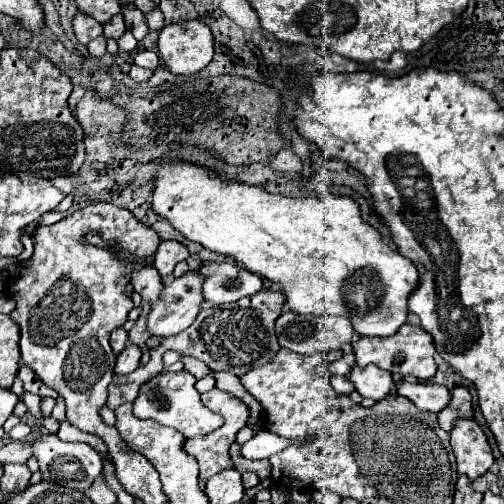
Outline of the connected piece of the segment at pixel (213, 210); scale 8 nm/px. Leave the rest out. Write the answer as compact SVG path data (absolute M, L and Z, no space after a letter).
M164 158L154 170L152 210L168 220L188 240L200 242L212 252L240 262L254 274L280 282L286 296L286 308L296 314L334 314L350 316L352 328L362 336L392 336L408 316L408 294L418 284L416 266L384 244L384 236L362 218L360 206L350 196L324 194L316 198L288 198L266 192L264 186L252 186L228 180L216 170L194 162Z

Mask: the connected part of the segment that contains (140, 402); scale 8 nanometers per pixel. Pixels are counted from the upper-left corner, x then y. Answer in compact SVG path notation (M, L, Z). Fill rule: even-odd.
M186 370L160 372L140 386L140 392L134 400L134 410L138 410L138 414L144 414L144 418L152 418L154 422L158 422L162 426L176 428L184 436L204 436L204 434L212 432L216 426L220 426L222 418L216 416L214 412L210 412L200 402L200 394L194 388L194 384L196 384L196 378Z

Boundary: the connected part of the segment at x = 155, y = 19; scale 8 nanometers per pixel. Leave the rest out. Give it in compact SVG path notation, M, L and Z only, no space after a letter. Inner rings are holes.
M152 8L150 12L144 12L144 18L146 18L150 30L160 30L164 26L164 16L162 16L160 8Z

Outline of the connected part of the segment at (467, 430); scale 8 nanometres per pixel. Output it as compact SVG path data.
M458 418L452 428L452 450L456 456L458 472L466 474L470 480L486 474L494 464L492 450L486 434L472 418Z

